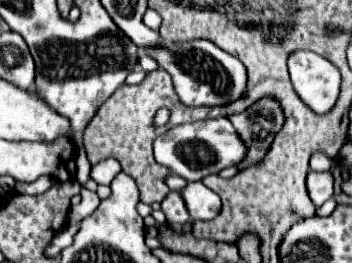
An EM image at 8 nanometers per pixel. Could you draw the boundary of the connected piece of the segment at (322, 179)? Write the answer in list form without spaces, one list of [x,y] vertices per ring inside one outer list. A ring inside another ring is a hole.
[[[311,171],[307,175],[307,191],[315,207],[321,207],[333,195],[333,175],[329,171],[325,173]]]

